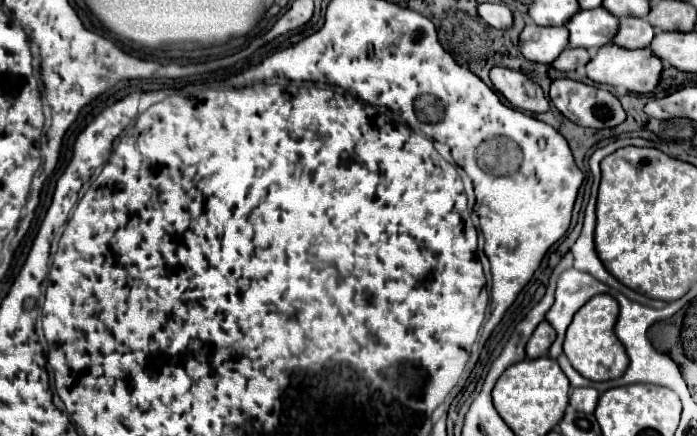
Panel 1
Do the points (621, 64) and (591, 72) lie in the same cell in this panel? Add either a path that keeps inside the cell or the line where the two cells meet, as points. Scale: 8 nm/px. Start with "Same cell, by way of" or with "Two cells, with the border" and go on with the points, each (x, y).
Same cell, by way of (606, 65)

